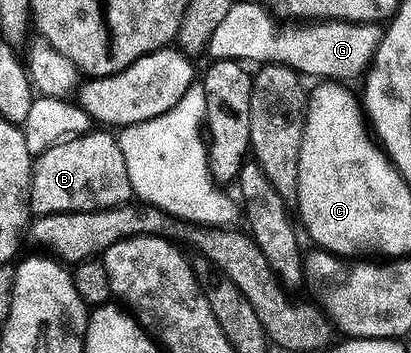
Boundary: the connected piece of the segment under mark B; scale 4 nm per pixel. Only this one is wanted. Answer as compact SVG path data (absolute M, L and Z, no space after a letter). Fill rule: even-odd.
M92 132L82 134L79 138L70 138L68 142L49 148L49 152L38 155L34 163L35 174L31 178L31 209L36 215L115 210L132 201L133 191L129 180L129 168L125 168L125 152L121 152L121 144L114 133L103 133L107 134Z

